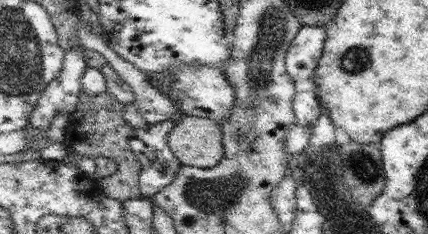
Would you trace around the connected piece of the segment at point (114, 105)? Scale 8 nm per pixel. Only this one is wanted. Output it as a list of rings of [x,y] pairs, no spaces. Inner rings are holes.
[[[82,91],[75,111],[69,115],[69,126],[66,128],[63,141],[66,151],[71,152],[71,155],[67,154],[62,160],[62,163],[67,166],[77,166],[72,156],[74,153],[93,159],[97,156],[113,159],[117,163],[117,172],[113,176],[100,179],[100,184],[103,194],[121,201],[143,197],[138,183],[141,165],[130,146],[134,127],[131,127],[123,117],[124,106],[112,93],[107,91],[95,96]]]

